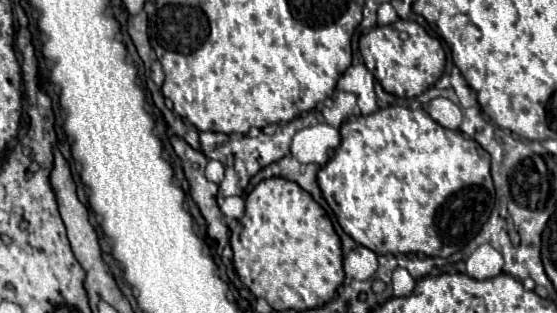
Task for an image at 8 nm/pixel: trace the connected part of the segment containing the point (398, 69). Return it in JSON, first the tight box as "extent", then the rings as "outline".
{"extent":[359,20,446,98],"outline":[[[396,20],[388,26],[376,26],[362,35],[359,49],[367,69],[388,94],[398,98],[416,98],[436,84],[446,66],[442,44],[412,20]]]}

